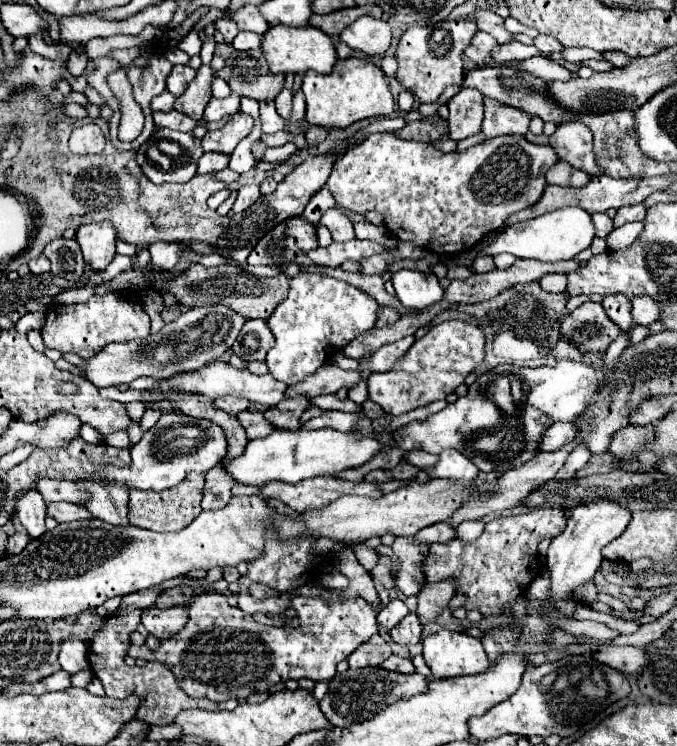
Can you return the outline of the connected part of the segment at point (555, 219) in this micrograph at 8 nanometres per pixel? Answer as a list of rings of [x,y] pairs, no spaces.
[[[568,206],[568,208],[548,212],[534,220],[526,220],[526,222],[520,222],[512,228],[498,232],[494,242],[486,244],[480,250],[470,250],[470,258],[474,260],[478,254],[496,256],[496,254],[508,252],[508,254],[514,254],[516,258],[534,258],[540,262],[560,262],[560,260],[574,258],[578,252],[588,248],[592,240],[594,240],[594,224],[592,224],[590,214],[584,212],[582,208]]]

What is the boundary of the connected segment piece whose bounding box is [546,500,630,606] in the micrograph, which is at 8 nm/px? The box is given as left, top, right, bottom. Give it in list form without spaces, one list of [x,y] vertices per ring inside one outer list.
[[[594,502],[588,506],[576,506],[572,508],[572,516],[568,518],[566,530],[558,534],[546,554],[548,572],[550,572],[550,598],[548,604],[556,606],[556,602],[572,598],[576,588],[590,582],[600,568],[600,562],[604,560],[602,548],[612,542],[616,536],[620,536],[630,522],[630,512],[618,504],[618,502]]]

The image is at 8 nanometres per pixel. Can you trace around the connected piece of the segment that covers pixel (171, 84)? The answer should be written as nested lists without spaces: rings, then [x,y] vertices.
[[[174,66],[172,72],[170,72],[170,76],[168,76],[168,80],[166,80],[168,92],[172,92],[172,96],[178,98],[186,90],[186,86],[194,78],[194,74],[196,72],[190,66]]]

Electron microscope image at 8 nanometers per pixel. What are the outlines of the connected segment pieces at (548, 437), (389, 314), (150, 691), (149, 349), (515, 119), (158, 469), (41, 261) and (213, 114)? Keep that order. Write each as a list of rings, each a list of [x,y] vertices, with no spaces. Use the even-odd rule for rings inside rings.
[[[552,424],[552,428],[548,428],[548,432],[544,434],[544,444],[540,446],[540,450],[544,452],[556,452],[560,450],[564,444],[574,442],[578,434],[578,428],[574,424]]]
[[[380,308],[378,310],[378,320],[376,320],[376,326],[382,328],[382,326],[388,326],[388,324],[394,324],[400,316],[392,310],[392,308]]]
[[[132,610],[130,614],[108,616],[104,620],[104,626],[94,634],[94,638],[90,642],[90,650],[88,650],[90,670],[102,682],[106,696],[112,696],[112,698],[126,698],[130,694],[140,696],[140,708],[136,712],[136,718],[144,720],[150,726],[152,724],[160,724],[160,726],[170,724],[174,720],[174,716],[186,708],[232,710],[238,706],[238,700],[234,699],[228,700],[228,702],[212,702],[206,698],[190,698],[188,694],[184,694],[178,688],[172,672],[168,668],[164,668],[164,664],[160,664],[160,662],[148,662],[146,666],[138,666],[138,668],[126,666],[124,656],[126,656],[126,650],[130,644],[130,632],[134,632],[136,626],[140,624],[140,614],[142,614],[142,610]]]
[[[224,304],[190,308],[156,334],[150,334],[140,340],[122,342],[122,344],[108,344],[94,358],[90,358],[88,366],[82,370],[86,378],[92,384],[96,384],[96,388],[118,386],[124,382],[130,384],[140,376],[170,378],[174,374],[194,372],[194,370],[200,370],[204,364],[218,360],[226,350],[230,350],[244,324],[246,324],[246,318]]]
[[[484,98],[484,120],[482,120],[482,134],[484,138],[496,136],[526,136],[530,116],[514,106],[500,104],[496,100]]]
[[[162,414],[156,426],[144,432],[142,440],[130,448],[132,464],[118,468],[112,464],[100,466],[92,478],[74,480],[88,494],[86,500],[78,502],[78,506],[86,508],[94,518],[100,518],[110,524],[128,524],[128,502],[130,490],[154,490],[162,492],[176,484],[180,484],[190,472],[206,474],[226,456],[226,438],[224,430],[202,418],[192,418],[186,414]]]
[[[38,256],[38,258],[34,258],[34,260],[30,260],[28,262],[28,266],[30,266],[30,272],[34,272],[34,274],[44,274],[44,272],[50,272],[50,264],[48,264],[48,258],[46,256]]]
[[[230,94],[228,98],[212,98],[204,110],[204,120],[206,122],[218,122],[226,116],[232,116],[240,112],[240,96]]]

